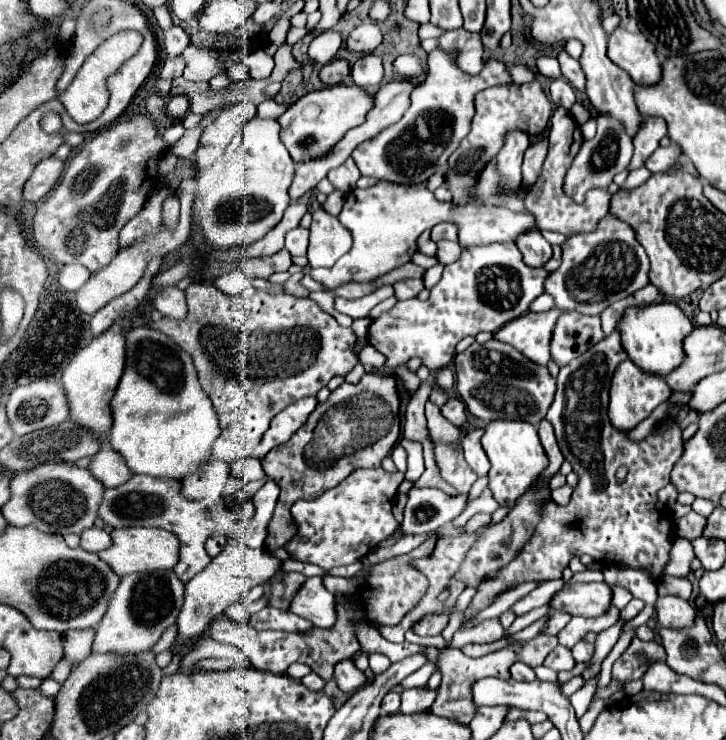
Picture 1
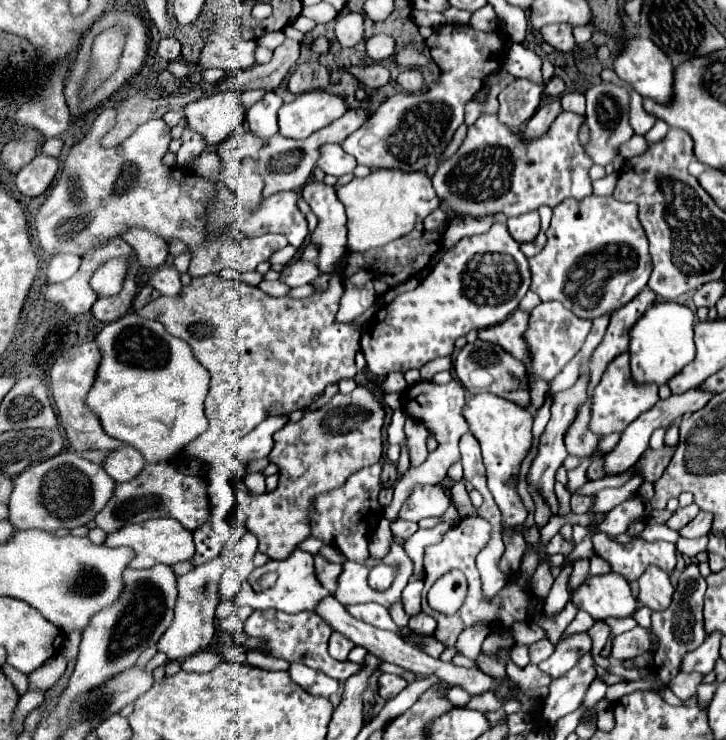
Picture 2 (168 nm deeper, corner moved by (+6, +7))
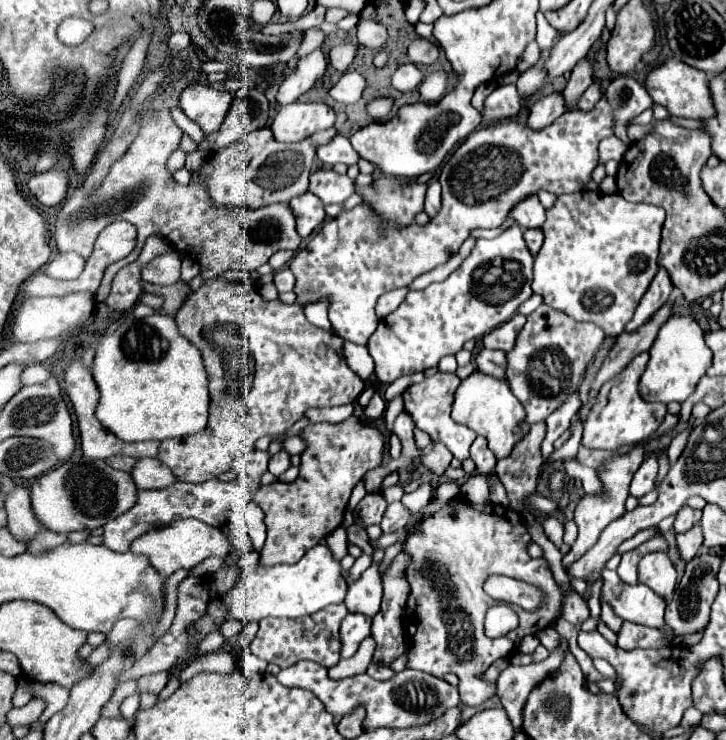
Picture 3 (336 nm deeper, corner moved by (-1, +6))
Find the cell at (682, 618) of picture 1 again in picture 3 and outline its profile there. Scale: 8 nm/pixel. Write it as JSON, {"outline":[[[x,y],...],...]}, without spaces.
{"outline":[[[649,553],[639,561],[639,581],[651,587],[659,597],[669,599],[675,591],[677,573],[665,553]]]}

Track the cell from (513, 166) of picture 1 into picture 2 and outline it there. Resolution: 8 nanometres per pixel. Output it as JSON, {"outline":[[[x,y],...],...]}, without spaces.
{"outline":[[[516,78],[498,96],[500,122],[508,124],[514,132],[520,132],[520,126],[524,126],[530,120],[532,112],[536,112],[536,108],[540,106],[542,92],[544,84],[536,84],[528,78]]]}

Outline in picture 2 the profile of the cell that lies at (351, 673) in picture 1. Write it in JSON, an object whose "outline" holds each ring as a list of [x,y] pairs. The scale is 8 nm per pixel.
{"outline":[[[332,632],[328,652],[330,652],[330,656],[336,658],[336,660],[346,660],[348,654],[350,654],[350,650],[352,650],[354,646],[356,646],[356,644],[352,644],[352,640],[348,640],[344,634]]]}

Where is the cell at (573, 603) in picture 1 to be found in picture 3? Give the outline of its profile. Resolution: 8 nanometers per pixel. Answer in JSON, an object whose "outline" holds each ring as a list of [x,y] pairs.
{"outline":[[[605,569],[603,575],[603,585],[599,599],[607,601],[611,609],[615,609],[615,615],[621,617],[623,621],[663,629],[663,613],[665,613],[665,599],[657,597],[647,585],[637,583],[637,585],[627,585],[619,579],[615,571]]]}

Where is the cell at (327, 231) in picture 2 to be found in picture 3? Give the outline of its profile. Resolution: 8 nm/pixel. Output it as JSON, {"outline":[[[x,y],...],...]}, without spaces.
{"outline":[[[331,169],[311,173],[309,191],[315,193],[325,205],[343,203],[353,195],[353,181],[347,175],[337,175]]]}

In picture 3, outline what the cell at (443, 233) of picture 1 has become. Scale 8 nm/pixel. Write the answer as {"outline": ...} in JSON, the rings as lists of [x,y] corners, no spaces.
{"outline":[[[431,181],[429,183],[429,189],[427,189],[427,195],[425,195],[425,213],[429,217],[435,217],[439,215],[443,203],[441,203],[441,185],[437,181]]]}

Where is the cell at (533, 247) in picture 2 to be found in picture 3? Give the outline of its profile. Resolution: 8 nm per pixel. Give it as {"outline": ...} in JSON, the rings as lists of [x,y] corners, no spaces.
{"outline":[[[527,229],[525,231],[525,243],[527,243],[529,251],[535,255],[543,243],[543,231],[541,229]]]}

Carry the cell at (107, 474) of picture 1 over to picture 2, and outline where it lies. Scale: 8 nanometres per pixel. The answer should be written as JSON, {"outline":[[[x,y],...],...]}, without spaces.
{"outline":[[[132,446],[118,448],[116,452],[110,452],[104,462],[104,470],[116,480],[116,482],[130,482],[134,480],[146,466],[144,456]]]}

